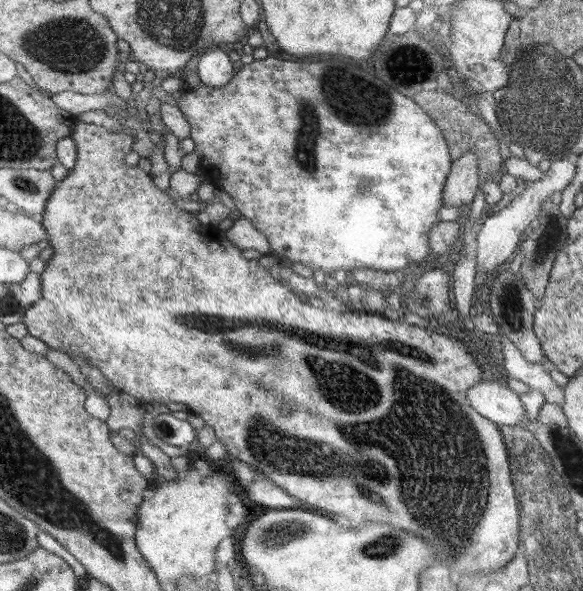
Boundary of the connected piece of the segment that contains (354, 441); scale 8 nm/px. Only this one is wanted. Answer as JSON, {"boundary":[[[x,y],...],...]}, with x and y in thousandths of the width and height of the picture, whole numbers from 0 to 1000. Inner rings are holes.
{"boundary":[[[130,201],[118,230],[132,247],[132,266],[129,281],[117,286],[115,296],[96,310],[96,318],[75,343],[77,357],[69,379],[81,394],[75,411],[82,411],[89,430],[79,442],[77,455],[65,464],[70,481],[69,506],[41,530],[39,545],[50,567],[69,574],[84,591],[98,591],[120,604],[144,604],[151,618],[172,626],[196,658],[214,662],[228,675],[242,677],[242,690],[250,702],[254,697],[249,687],[254,682],[314,682],[322,689],[324,701],[338,702],[352,719],[362,723],[369,743],[383,753],[388,772],[431,787],[448,804],[461,807],[472,821],[482,821],[482,827],[492,831],[499,841],[569,871],[599,878],[599,892],[605,895],[626,885],[664,885],[695,902],[712,902],[736,926],[746,929],[744,946],[753,953],[767,953],[770,970],[842,970],[878,949],[890,922],[890,871],[870,783],[871,773],[852,719],[804,689],[801,662],[803,655],[822,645],[822,621],[815,618],[815,609],[804,604],[798,587],[791,587],[787,575],[774,577],[758,562],[750,565],[736,560],[732,548],[727,555],[696,548],[676,533],[657,533],[654,538],[578,530],[516,513],[503,496],[496,496],[492,486],[475,479],[451,452],[444,452],[441,440],[420,438],[412,421],[393,409],[381,391],[364,381],[345,381],[343,374],[334,374],[328,360],[300,350],[293,330],[273,323],[252,293],[245,293],[238,283],[218,283],[211,276],[211,267],[223,259],[228,247],[221,210],[208,217],[206,223],[199,223],[185,210],[172,213]],[[480,685],[496,692],[492,702],[479,699]]]}

